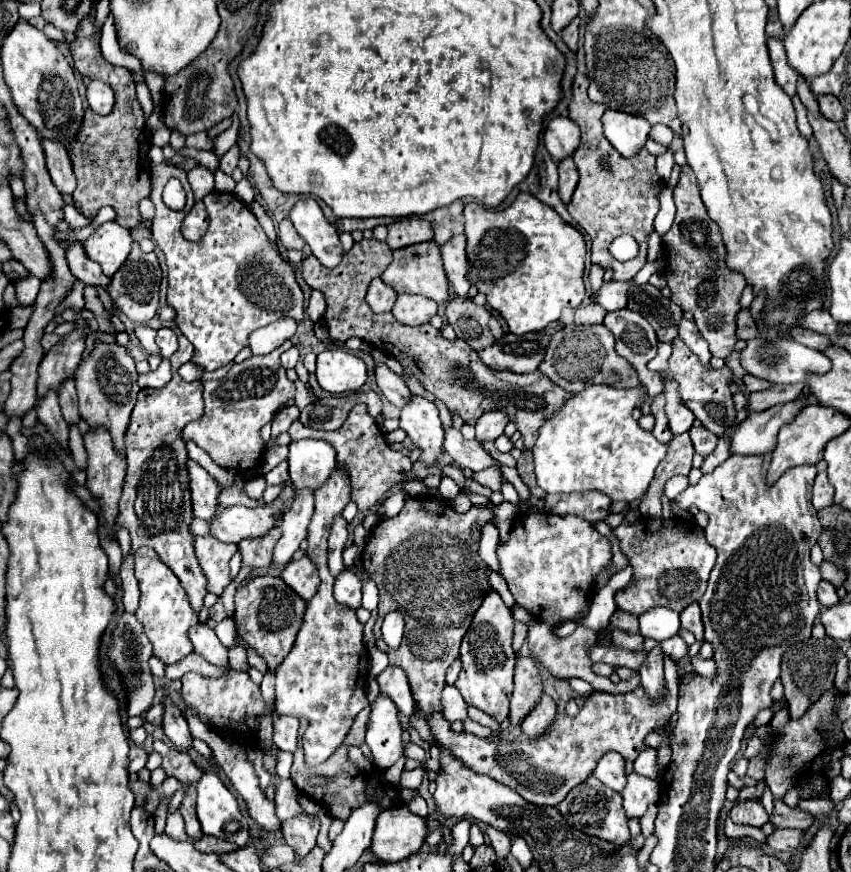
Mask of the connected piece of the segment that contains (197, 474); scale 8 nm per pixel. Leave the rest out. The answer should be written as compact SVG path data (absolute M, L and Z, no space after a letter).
M189 460L189 476L191 476L191 498L193 498L195 518L201 520L213 518L221 494L219 484L215 482L215 478L207 474L205 468L201 468L193 460Z

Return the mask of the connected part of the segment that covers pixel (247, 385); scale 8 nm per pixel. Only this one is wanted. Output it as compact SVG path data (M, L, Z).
M291 340L283 342L277 350L265 356L251 356L241 364L233 364L221 380L205 380L203 384L203 398L205 398L205 412L199 420L189 422L181 438L185 442L195 442L203 448L213 462L229 470L251 470L255 468L263 456L263 440L259 430L269 424L279 406L287 400L295 398L295 384L285 376L285 368L279 362L281 352L289 350L293 344Z

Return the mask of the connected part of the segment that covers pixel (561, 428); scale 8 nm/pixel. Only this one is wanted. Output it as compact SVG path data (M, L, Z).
M589 384L587 388L573 392L563 406L539 428L539 438L533 446L535 456L535 476L537 484L545 492L587 492L587 490L599 490L605 492L611 500L625 500L633 502L641 498L655 474L655 468L661 464L661 460L667 454L667 444L659 442L653 432L647 432L639 426L639 422L633 416L633 410L645 400L647 388L635 386L635 388L615 388L609 384Z

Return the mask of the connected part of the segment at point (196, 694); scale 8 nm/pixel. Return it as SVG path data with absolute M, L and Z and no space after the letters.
M189 672L181 678L181 696L189 708L211 728L233 728L237 732L251 732L253 736L259 730L259 716L265 710L261 690L253 684L247 672L233 672L225 678L205 678L201 674Z

